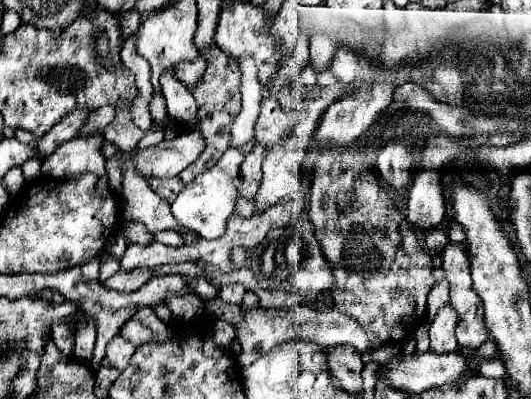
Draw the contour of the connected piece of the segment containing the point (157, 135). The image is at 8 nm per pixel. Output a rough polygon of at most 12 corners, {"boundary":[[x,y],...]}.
{"boundary":[[148,129],[138,149],[152,147],[164,139],[164,129]]}

